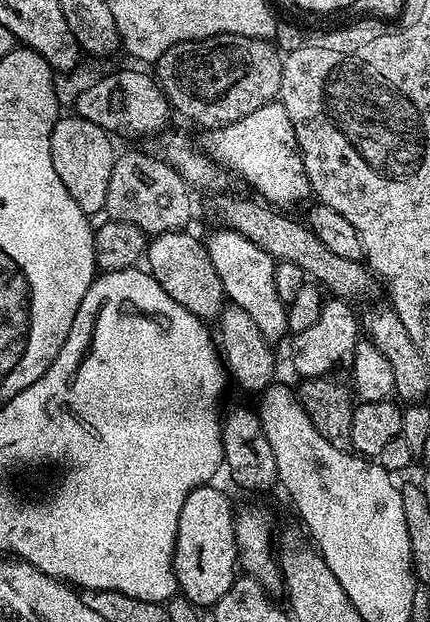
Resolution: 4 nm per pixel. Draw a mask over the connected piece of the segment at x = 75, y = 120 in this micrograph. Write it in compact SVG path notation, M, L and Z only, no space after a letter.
M74 114L60 115L59 121L53 126L53 170L57 170L57 178L61 178L61 183L65 190L69 190L73 202L77 202L77 206L81 206L81 210L88 214L107 206L109 177L113 175L117 155L117 149L111 145L111 140L112 133Z

